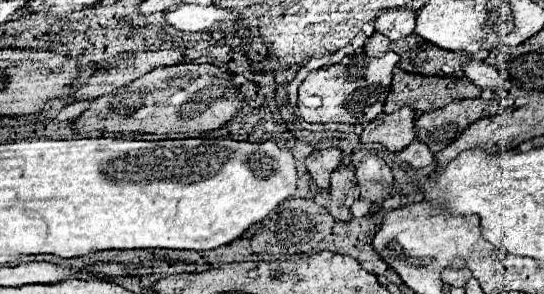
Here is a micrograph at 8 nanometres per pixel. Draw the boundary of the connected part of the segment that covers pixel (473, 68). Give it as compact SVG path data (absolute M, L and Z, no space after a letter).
M471 60L471 62L467 62L465 74L467 74L467 78L469 78L473 84L477 84L477 86L483 88L483 90L485 90L485 88L489 88L489 90L493 90L493 92L499 90L501 76L499 76L497 68L485 64L483 60Z

